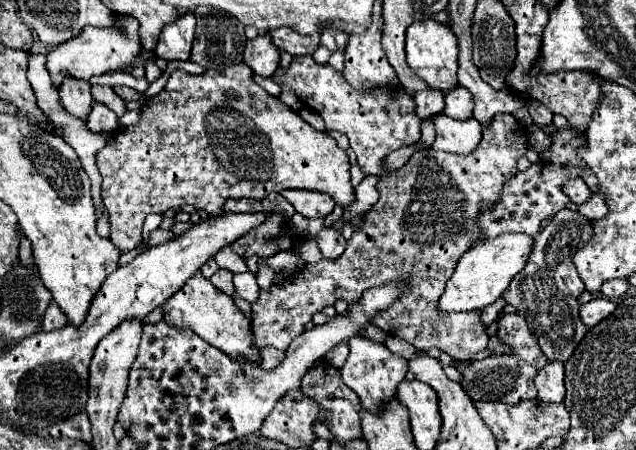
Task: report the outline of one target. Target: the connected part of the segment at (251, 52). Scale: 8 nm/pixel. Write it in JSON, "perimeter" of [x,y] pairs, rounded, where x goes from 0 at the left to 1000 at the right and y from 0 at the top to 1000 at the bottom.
{"perimeter":[[[421,73],[387,91],[384,140],[403,167],[412,167],[412,171],[425,171],[434,158],[434,149],[440,140],[440,113],[428,100],[428,87]]]}

